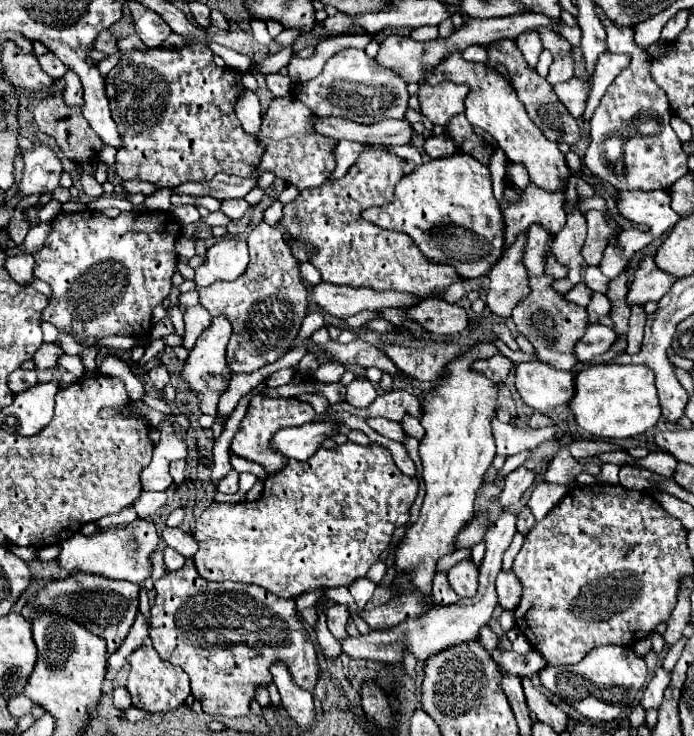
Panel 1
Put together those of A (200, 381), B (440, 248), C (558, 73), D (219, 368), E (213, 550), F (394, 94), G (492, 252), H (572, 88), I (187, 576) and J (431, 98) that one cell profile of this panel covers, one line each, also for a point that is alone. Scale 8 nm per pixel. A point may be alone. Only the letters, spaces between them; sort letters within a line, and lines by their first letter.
A D
B G
C
E
F
H
I
J

